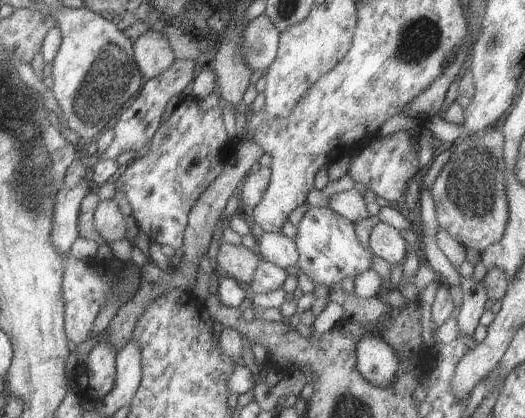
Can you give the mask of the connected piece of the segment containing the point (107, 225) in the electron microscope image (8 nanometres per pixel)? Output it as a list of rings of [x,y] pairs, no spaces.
[[[112,198],[98,201],[94,210],[95,230],[106,239],[125,239],[127,226],[125,216],[119,211],[117,202]]]

